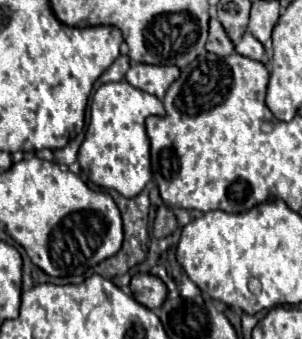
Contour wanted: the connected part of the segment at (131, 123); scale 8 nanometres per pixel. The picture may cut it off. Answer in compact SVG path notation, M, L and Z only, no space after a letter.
M126 80L102 84L90 106L90 124L86 140L78 152L78 164L90 182L116 190L124 198L136 198L152 178L150 170L150 140L146 134L146 118L164 116L162 100L130 86Z

